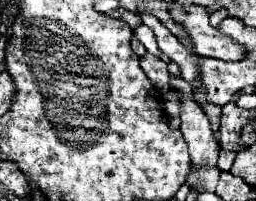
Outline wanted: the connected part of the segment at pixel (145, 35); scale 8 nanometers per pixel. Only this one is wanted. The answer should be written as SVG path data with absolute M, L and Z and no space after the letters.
M138 25L138 27L134 27L132 33L134 33L134 37L136 37L144 47L146 47L148 53L152 53L152 55L160 55L160 53L162 53L162 51L158 49L158 45L156 45L154 33L152 33L146 25Z

